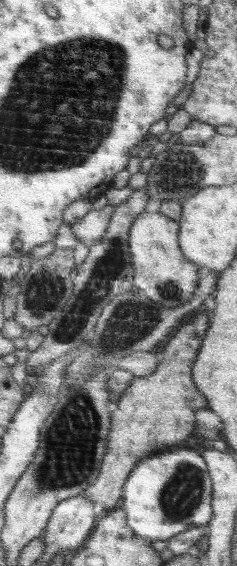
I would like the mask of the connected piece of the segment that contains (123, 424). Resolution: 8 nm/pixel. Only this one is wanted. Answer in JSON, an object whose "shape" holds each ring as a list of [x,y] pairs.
{"shape":[[[202,309],[185,319],[177,327],[177,334],[167,341],[166,348],[163,348],[163,351],[157,356],[158,365],[153,370],[153,374],[149,374],[145,378],[134,377],[129,388],[117,400],[117,410],[112,413],[114,422],[110,432],[109,448],[105,460],[102,461],[101,474],[94,484],[81,494],[91,501],[95,500],[101,506],[102,514],[117,504],[117,500],[121,498],[123,484],[126,484],[127,477],[138,466],[139,461],[168,448],[173,448],[173,444],[187,440],[193,432],[193,420],[195,420],[193,414],[209,406],[209,400],[202,391],[193,386],[193,380],[191,380],[191,366],[197,360],[197,352],[201,352],[199,348],[202,348],[205,332],[209,332],[207,330],[207,314],[206,310]]]}

